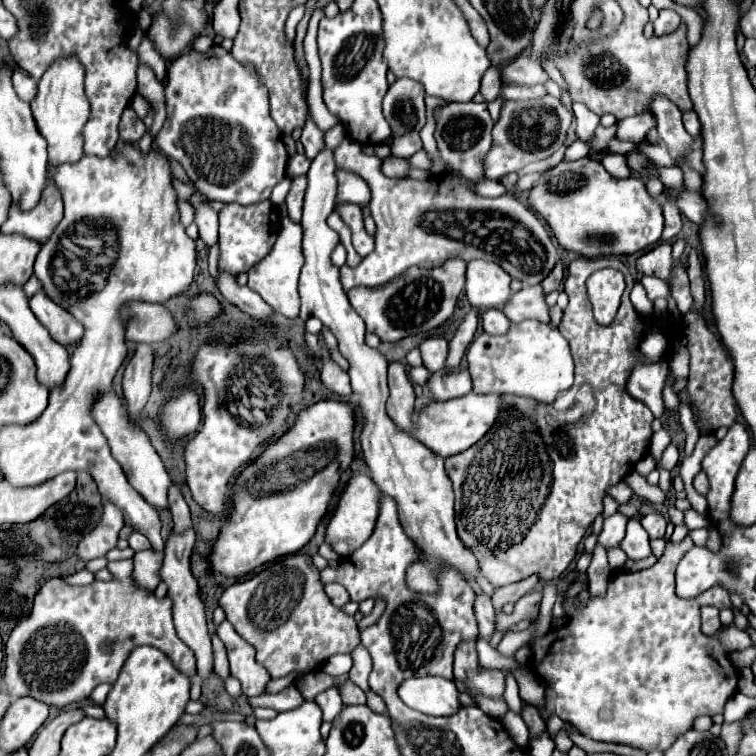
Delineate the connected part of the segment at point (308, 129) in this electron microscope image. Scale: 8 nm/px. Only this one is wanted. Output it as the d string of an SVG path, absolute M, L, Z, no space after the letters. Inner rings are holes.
M308 116L308 120L306 120L306 126L302 128L302 138L300 138L300 142L304 144L304 148L306 148L306 156L312 160L312 158L316 158L322 150L324 150L324 134L316 128L316 124L310 120L310 116Z

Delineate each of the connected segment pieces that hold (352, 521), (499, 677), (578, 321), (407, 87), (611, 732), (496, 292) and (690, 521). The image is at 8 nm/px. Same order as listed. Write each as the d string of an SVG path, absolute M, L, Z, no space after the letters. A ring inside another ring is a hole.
M354 472L338 496L336 508L332 510L328 524L326 524L326 542L342 556L350 556L354 550L358 550L372 534L376 518L378 518L378 496L380 490L374 486L374 482L368 478L366 472Z
M476 640L458 646L454 654L454 680L464 684L468 694L482 692L484 696L494 696L498 700L504 698L504 688L506 688L504 672L482 668L474 644Z
M580 256L568 264L568 274L566 274L566 280L564 280L564 292L568 294L570 302L568 302L568 308L564 310L564 318L562 318L558 330L560 330L560 334L570 342L570 350L572 350L574 366L576 366L576 370L574 370L576 382L574 382L574 384L586 384L586 386L592 388L592 398L594 398L594 410L592 410L592 412L588 412L586 416L578 418L576 422L568 422L568 424L566 424L566 422L556 422L552 416L548 416L548 406L546 406L546 404L538 404L538 402L532 400L532 398L522 398L522 396L504 394L504 396L502 396L502 412L498 414L498 420L494 422L494 428L490 428L490 432L486 432L486 436L484 436L482 440L478 440L478 444L474 444L472 448L464 450L462 454L456 454L456 456L446 458L446 474L450 476L450 480L452 480L452 484L454 484L454 494L456 494L456 528L458 528L458 536L460 536L462 542L476 554L476 558L478 558L478 562L480 562L480 568L482 568L482 574L488 578L488 582L490 582L494 588L506 586L506 584L512 584L512 582L518 582L518 580L528 578L528 576L532 576L532 574L538 574L542 580L556 580L556 578L560 578L560 576L564 574L564 570L568 568L568 564L572 562L572 558L574 558L574 554L576 554L576 548L578 548L580 540L584 538L588 526L590 526L590 524L594 522L594 518L602 512L604 490L606 490L608 486L620 482L620 480L634 468L634 464L644 456L644 452L648 450L650 436L652 436L650 424L652 424L655 417L652 412L650 412L648 406L644 406L642 402L638 402L638 400L634 400L634 398L630 398L630 396L626 394L626 378L628 378L632 366L636 364L636 360L642 358L640 354L636 354L636 356L632 354L634 328L636 328L636 322L638 322L638 312L634 310L634 306L632 306L632 302L628 296L630 296L635 282L635 278L630 274L630 270L628 270L616 256L610 256L610 258L584 258ZM606 266L612 266L614 270L620 270L620 272L624 274L624 278L626 278L626 292L622 295L620 310L618 310L614 322L612 322L610 326L600 326L600 324L594 322L594 316L592 316L592 312L590 312L592 306L590 306L590 300L588 300L588 296L586 296L586 286L584 286L584 282L586 282L586 278L588 278L592 272L602 270L602 268L606 268Z
M398 78L384 96L384 118L388 120L394 136L422 130L426 124L424 88L416 80Z
M686 536L682 542L672 542L672 540L666 540L666 550L662 554L662 558L658 558L658 562L648 568L648 570L640 570L640 572L616 572L608 584L608 592L604 598L596 598L592 596L590 602L584 606L584 608L578 608L574 610L572 608L572 598L566 600L564 604L564 610L568 614L568 622L562 626L562 628L554 628L550 630L546 636L538 638L534 644L532 644L532 668L534 672L544 678L550 686L546 688L546 704L544 704L544 718L548 718L550 714L558 714L562 720L568 720L572 722L584 736L592 738L592 740L616 743L616 744L630 744L630 746L636 746L636 748L642 748L646 752L652 752L652 750L666 750L670 748L670 744L674 744L674 740L678 740L678 736L682 736L682 732L686 730L692 730L694 728L694 720L700 718L700 716L714 716L714 714L720 714L720 708L724 708L726 700L730 696L734 696L736 692L736 682L738 682L738 670L734 668L734 664L730 662L730 658L727 652L724 652L724 648L720 646L718 642L718 636L714 638L708 638L702 634L700 630L700 602L704 604L712 604L712 606L718 606L718 608L724 608L724 606L732 606L730 604L730 596L726 592L726 588L722 586L714 586L694 598L680 598L676 592L674 592L674 570L682 558L682 554L686 554L690 548L694 546L694 542Z
M470 260L466 268L466 296L476 308L502 308L512 296L510 276L494 262Z
M694 508L684 510L684 524L694 530L694 528L704 528L706 526L706 516L700 516Z

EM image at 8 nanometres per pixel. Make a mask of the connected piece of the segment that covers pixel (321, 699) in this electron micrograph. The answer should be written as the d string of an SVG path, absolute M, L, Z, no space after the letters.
M336 686L320 692L316 696L316 702L322 708L322 714L324 714L322 720L324 722L332 722L340 714L340 710L342 710L342 698L340 698L340 692L338 692Z

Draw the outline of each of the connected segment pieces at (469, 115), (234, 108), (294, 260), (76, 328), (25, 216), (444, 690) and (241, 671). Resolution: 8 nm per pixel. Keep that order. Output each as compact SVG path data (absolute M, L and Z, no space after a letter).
M450 102L448 106L444 106L434 132L442 160L452 166L460 176L466 176L472 182L484 180L484 160L486 152L490 152L492 146L492 126L494 124L484 102Z
M212 46L212 48L208 48L206 52L196 52L196 50L192 50L192 52L186 52L186 54L182 54L182 56L178 56L176 60L172 60L172 64L168 66L168 80L166 80L166 90L164 90L164 92L166 92L167 116L170 117L172 115L172 118L170 118L170 128L168 128L168 124L164 124L164 128L158 132L156 144L160 146L160 150L162 150L166 156L170 156L170 158L174 158L176 162L182 164L182 168L184 168L186 174L188 174L188 178L192 180L194 188L196 188L198 192L202 192L204 196L208 196L210 200L220 200L220 202L224 202L224 204L228 204L228 202L238 202L238 204L248 206L248 204L256 204L256 202L268 200L272 188L284 178L288 154L286 154L286 148L284 148L284 144L282 144L280 130L278 130L278 126L274 124L274 120L270 118L270 112L268 112L268 92L266 92L266 86L262 84L262 80L258 80L256 68L254 68L252 64L242 64L242 62L234 60L234 56L232 56L228 50L224 50L222 46Z
M288 216L280 220L280 234L274 248L268 252L266 260L260 260L254 268L248 270L248 286L258 292L276 312L284 314L286 318L298 318L300 298L298 298L298 276L304 264L302 256L302 228L300 224L292 222Z
M38 292L30 300L30 308L58 344L70 346L82 340L82 332L84 332L82 324L78 324L78 320L68 316L64 308L58 308L58 304L54 304L44 292Z
M52 182L42 190L40 202L32 210L22 210L18 206L10 208L10 218L2 224L2 234L22 234L36 240L38 244L46 244L60 220L62 198L56 184Z
M422 676L404 680L398 688L402 702L428 716L450 716L460 710L460 692L454 680L442 676Z
M226 620L216 628L216 634L226 644L230 674L234 678L242 678L242 692L246 696L264 694L266 684L270 682L270 674L256 662L254 646L246 644L246 640L242 640L242 636L238 636L238 632Z

